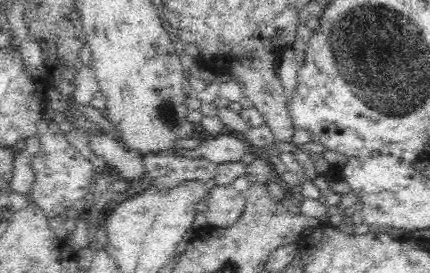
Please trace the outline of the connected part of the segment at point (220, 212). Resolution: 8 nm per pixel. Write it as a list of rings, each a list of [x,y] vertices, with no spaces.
[[[215,185],[207,196],[206,210],[202,215],[206,221],[205,228],[226,229],[238,220],[245,208],[242,193],[232,185]]]

